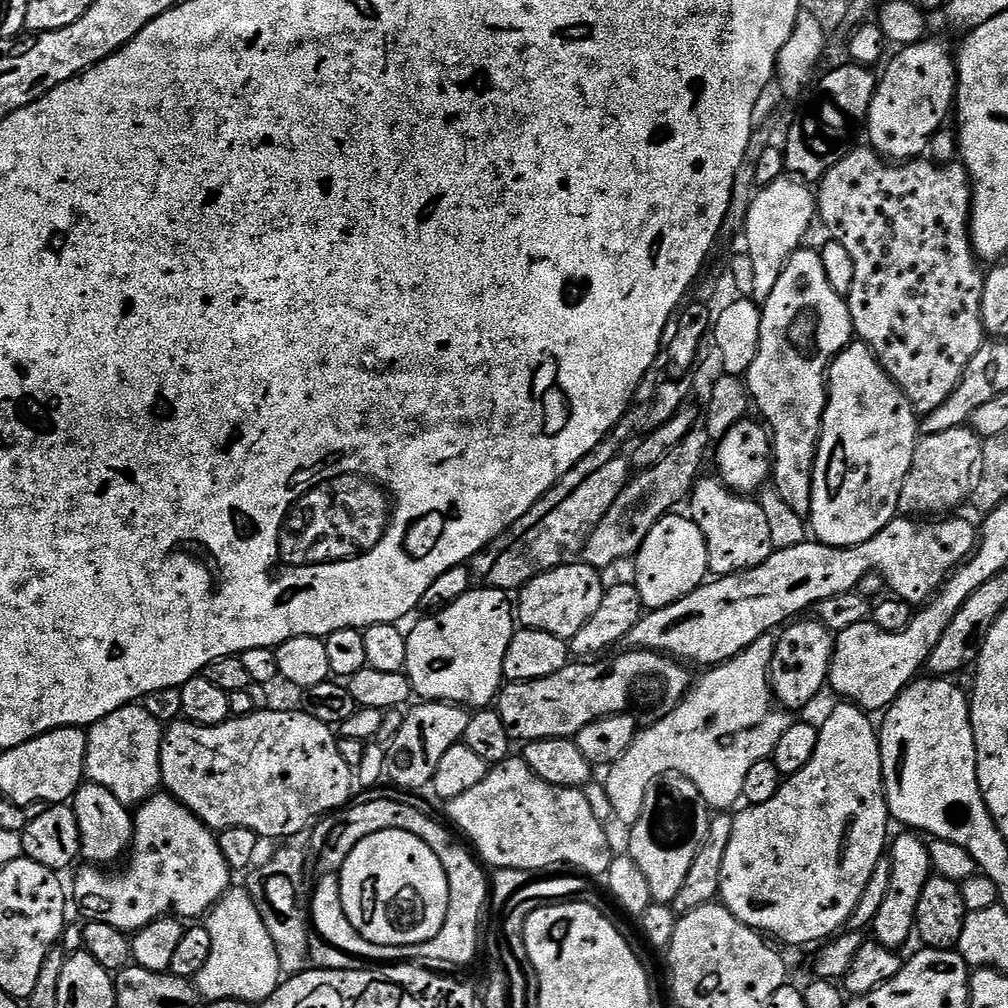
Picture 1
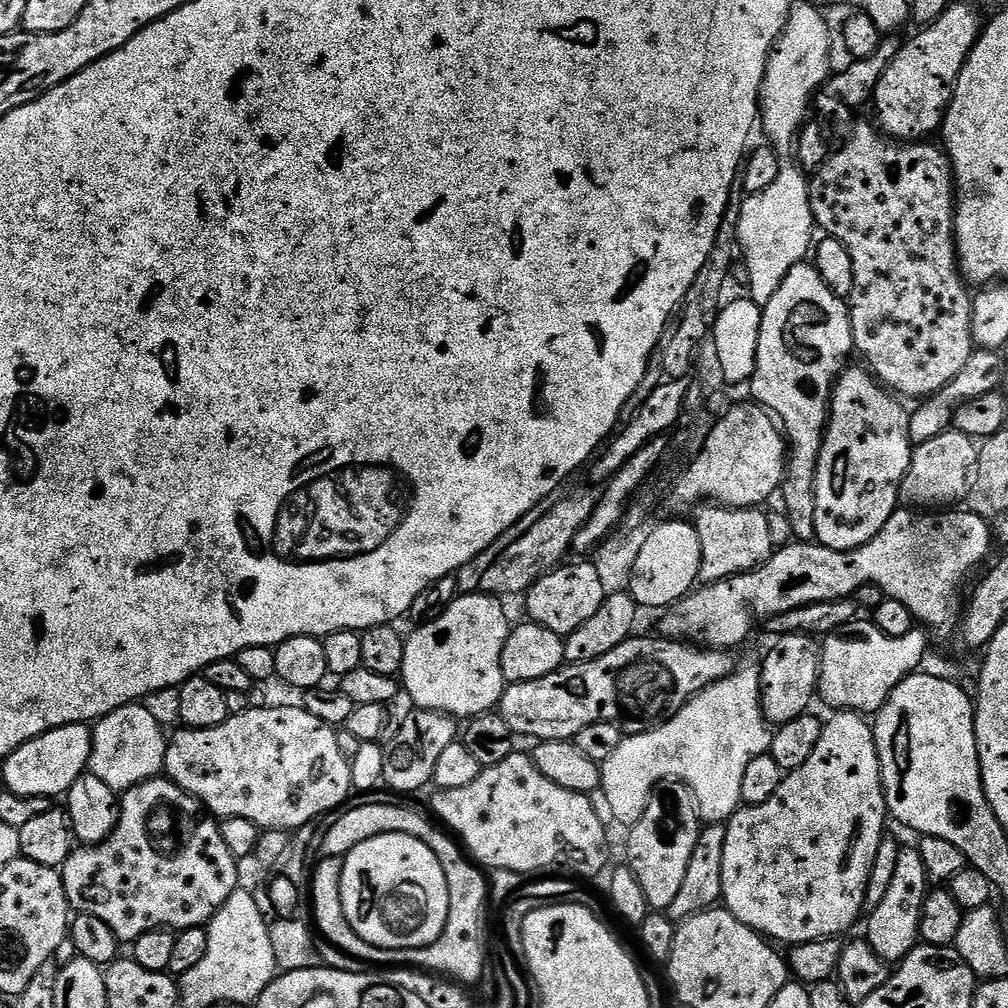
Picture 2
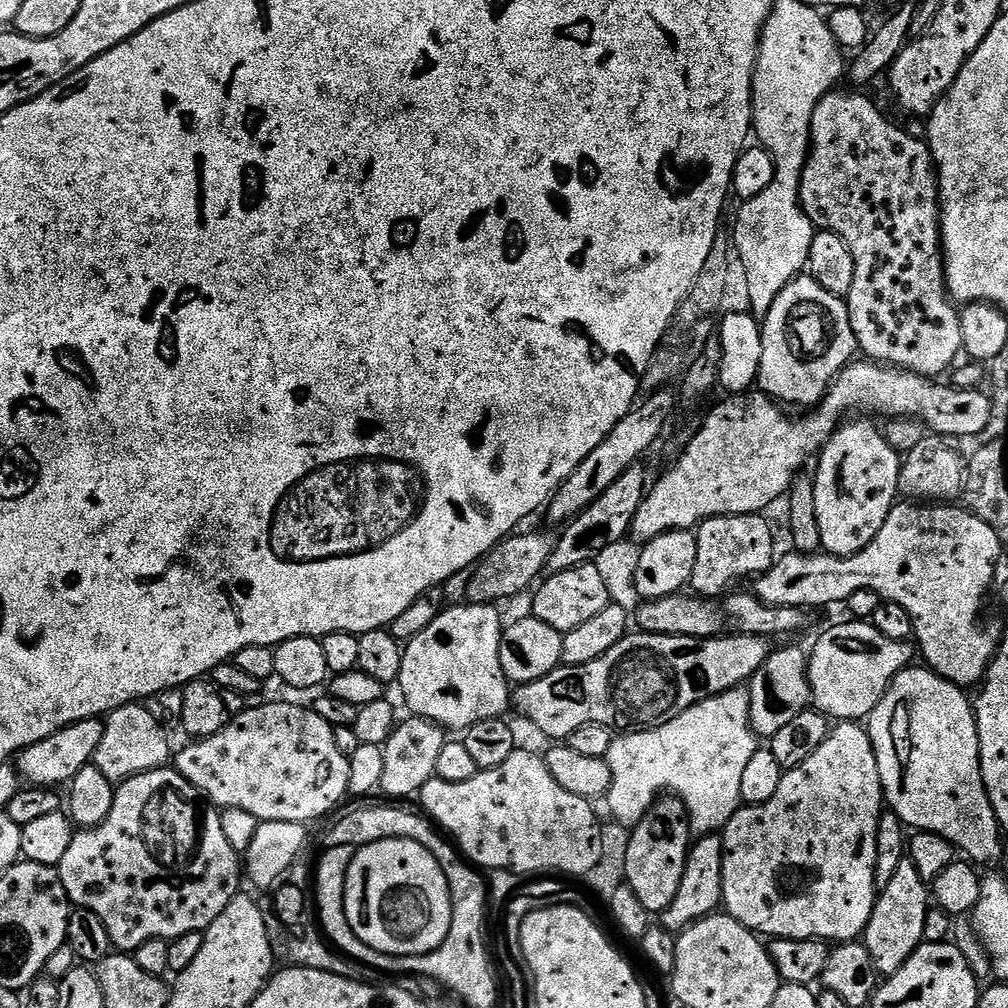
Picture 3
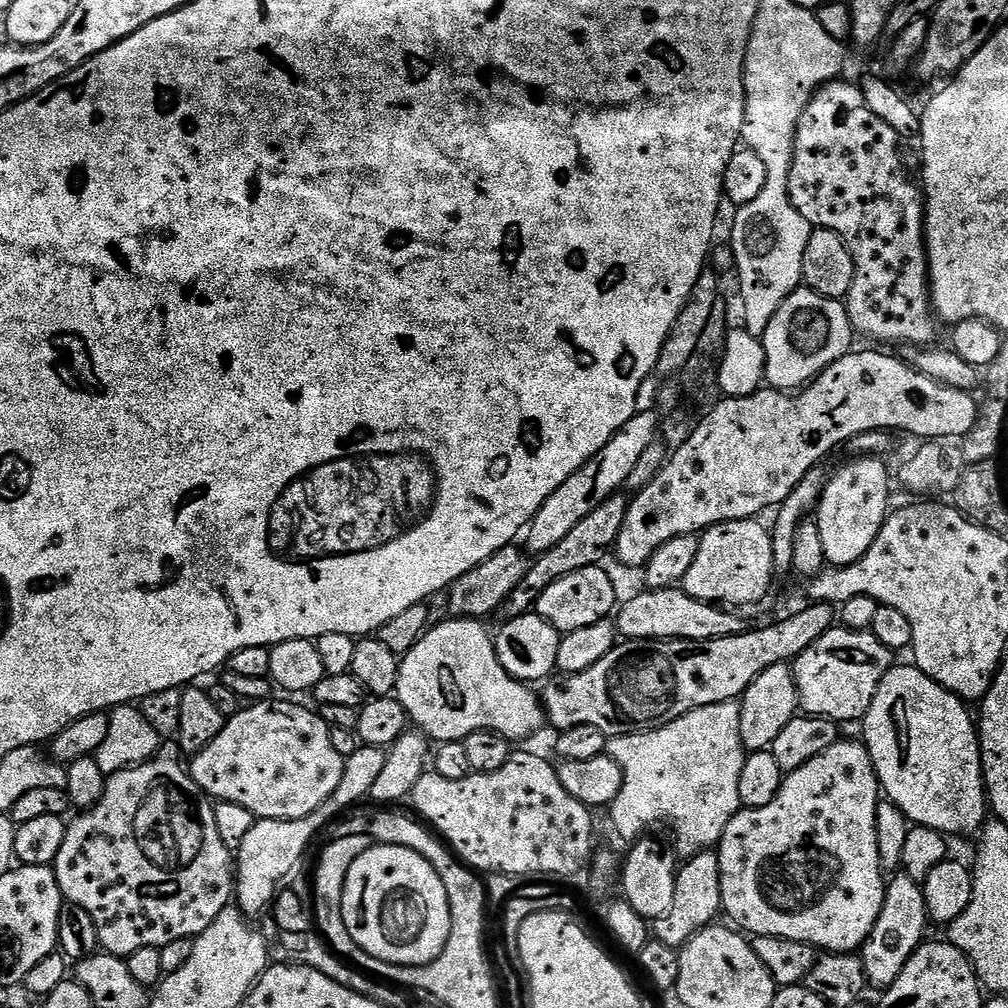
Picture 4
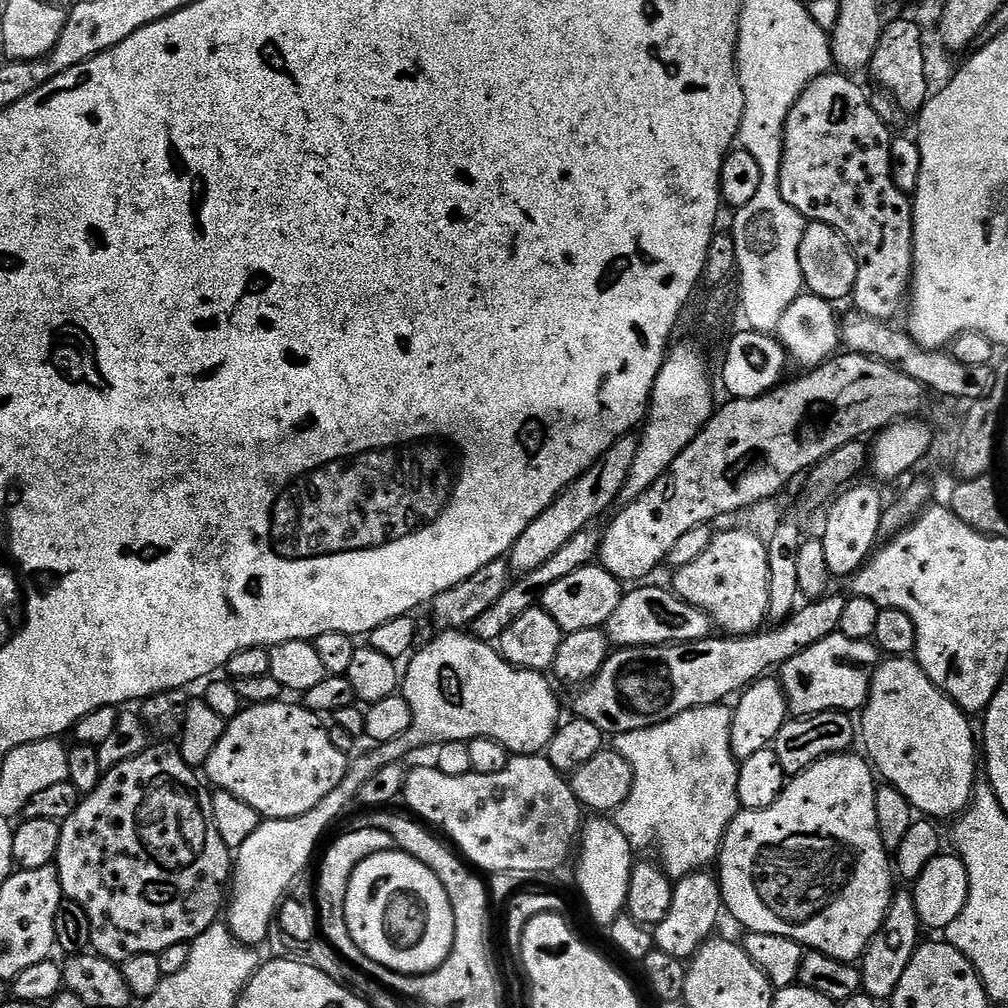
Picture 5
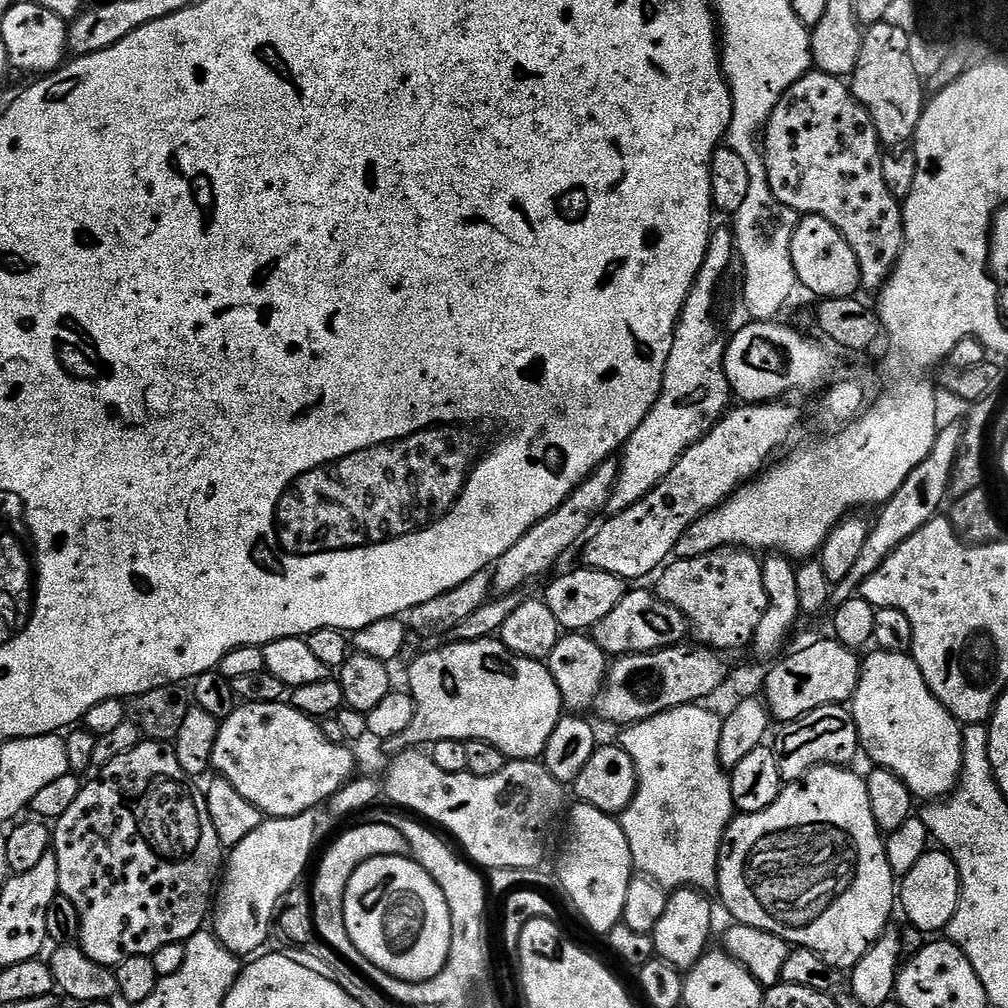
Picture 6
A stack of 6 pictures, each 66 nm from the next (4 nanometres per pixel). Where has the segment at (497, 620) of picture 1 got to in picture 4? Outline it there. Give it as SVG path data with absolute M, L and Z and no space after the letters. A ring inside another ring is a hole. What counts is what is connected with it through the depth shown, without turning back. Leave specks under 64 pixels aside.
M448 618L445 624L429 627L416 645L402 656L400 673L394 693L408 712L409 721L432 742L463 741L478 730L502 734L508 740L519 742L545 727L546 717L541 697L531 692L529 685L516 680L498 662L493 633L483 628L476 618Z

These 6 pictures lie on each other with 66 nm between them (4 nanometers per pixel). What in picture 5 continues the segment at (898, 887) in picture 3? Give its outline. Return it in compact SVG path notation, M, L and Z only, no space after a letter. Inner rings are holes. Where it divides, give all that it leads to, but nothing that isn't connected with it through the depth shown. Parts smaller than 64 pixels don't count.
M897 891L878 934L874 934L858 964L863 995L873 996L874 999L884 1002L891 1001L898 982L902 982L906 966L910 966L910 958L921 943L920 932L922 933L922 925L911 895L907 891Z

